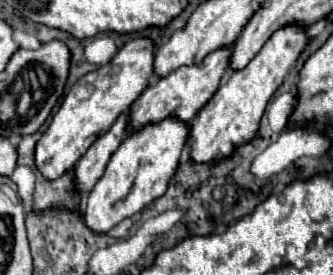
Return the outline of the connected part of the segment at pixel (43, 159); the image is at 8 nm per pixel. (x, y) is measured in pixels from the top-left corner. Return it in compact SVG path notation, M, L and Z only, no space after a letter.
M140 37L128 41L110 63L86 73L74 83L60 109L54 113L48 129L36 143L36 167L44 179L58 179L68 169L72 169L76 161L86 153L86 149L94 143L94 139L98 139L98 133L106 133L112 127L114 119L118 119L120 113L128 111L128 107L146 89L148 79L152 77L152 51L154 45L150 39Z

